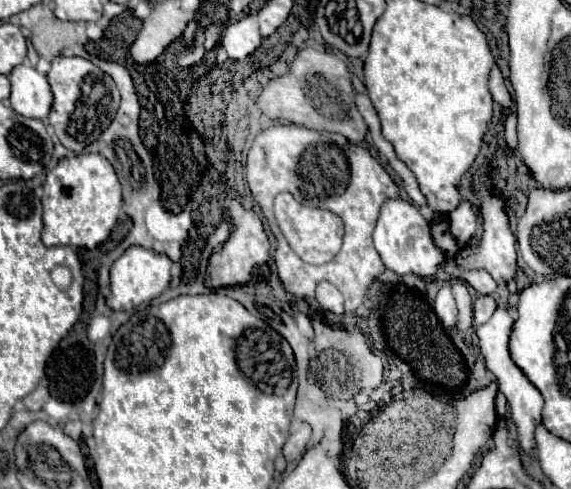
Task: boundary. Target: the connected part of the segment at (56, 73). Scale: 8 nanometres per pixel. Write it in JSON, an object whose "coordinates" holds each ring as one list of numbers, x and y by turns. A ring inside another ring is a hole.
{"coordinates":[[57,55,51,63,51,71,47,73,47,81,53,91,53,105,49,111,49,123,55,129,61,145,69,151,83,151,91,141,95,141,95,123,97,137,109,127,113,115,119,107,119,91,113,79,95,67,91,61,81,57,63,57],[97,117,97,121,95,121]]}

